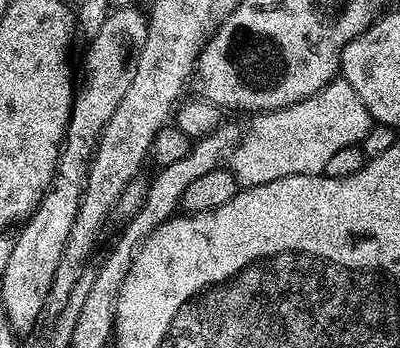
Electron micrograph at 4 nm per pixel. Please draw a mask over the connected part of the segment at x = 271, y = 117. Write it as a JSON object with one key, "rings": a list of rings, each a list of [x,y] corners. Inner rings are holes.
{"rings":[[[343,79],[331,81],[314,95],[302,99],[285,109],[273,109],[271,113],[257,113],[243,130],[242,136],[231,150],[230,168],[241,186],[261,185],[270,183],[274,179],[282,179],[290,175],[320,175],[323,174],[327,161],[342,147],[360,145],[364,137],[372,130],[374,124],[370,111],[366,111],[366,103],[358,99],[358,91],[350,87],[350,83]]]}

